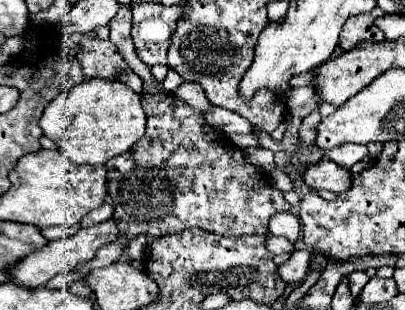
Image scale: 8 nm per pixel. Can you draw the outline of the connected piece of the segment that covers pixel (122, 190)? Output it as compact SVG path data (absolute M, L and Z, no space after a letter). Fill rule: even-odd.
M159 93L159 95L151 95L151 97L149 97L149 95L145 95L145 97L143 97L143 109L145 109L145 113L147 113L147 133L145 133L145 135L143 135L143 137L141 137L141 139L133 145L133 149L131 149L131 151L127 151L127 153L123 153L123 155L117 155L117 157L113 157L111 161L107 161L107 163L105 163L105 169L107 169L107 183L109 183L109 195L111 195L111 199L113 199L113 203L115 203L115 213L113 213L113 219L115 219L115 223L117 223L117 227L119 227L119 231L121 231L121 239L119 239L119 241L115 241L115 243L111 243L111 245L107 245L107 247L103 247L103 249L99 249L99 253L97 253L91 261L85 261L83 265L77 265L71 273L61 273L61 275L55 275L55 277L53 277L53 279L45 285L47 289L53 289L53 287L55 287L55 289L69 287L75 279L81 279L81 277L83 277L83 275L87 275L91 269L111 265L113 261L117 261L117 259L119 259L123 245L125 245L129 239L137 237L137 235L165 237L165 235L183 233L183 231L187 231L187 229L191 229L191 227L199 227L199 229L203 229L203 231L219 233L219 235L225 235L225 237L267 235L267 233L269 233L269 229L267 229L267 225L269 225L269 217L271 217L271 215L275 215L275 213L279 213L279 211L289 211L289 203L285 201L283 191L275 189L275 187L269 183L267 175L265 175L265 173L261 173L255 165L251 165L251 163L247 161L247 157L245 157L245 155L241 155L241 149L235 149L235 145L229 145L227 141L219 141L219 137L217 137L217 135L223 135L223 131L213 129L211 125L207 125L207 123L201 119L201 111L197 111L197 109L189 107L185 101L179 101L177 97L163 95L163 93Z

